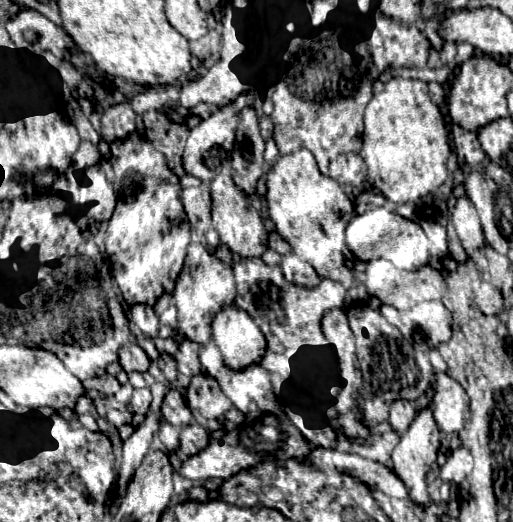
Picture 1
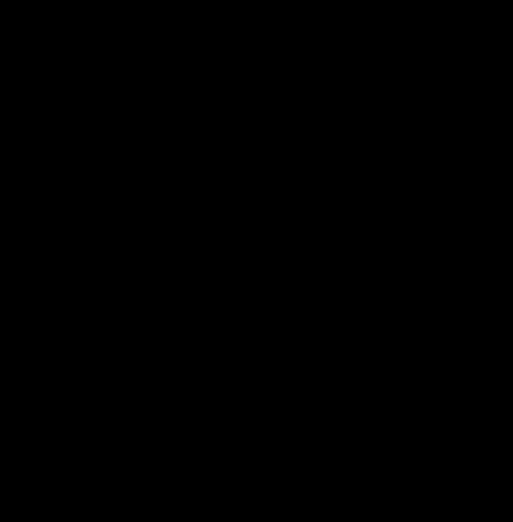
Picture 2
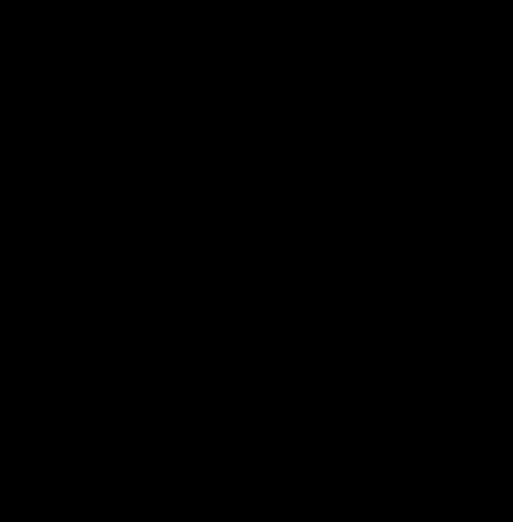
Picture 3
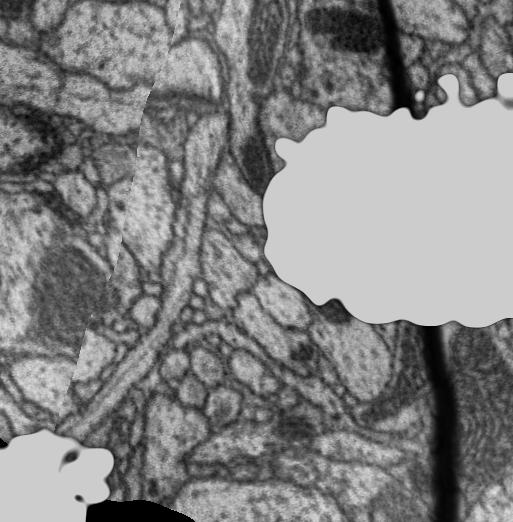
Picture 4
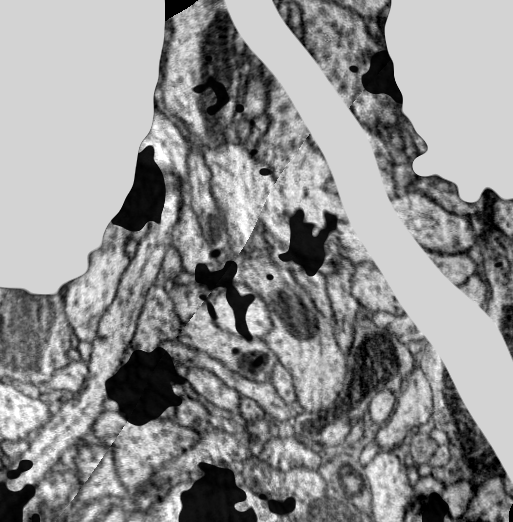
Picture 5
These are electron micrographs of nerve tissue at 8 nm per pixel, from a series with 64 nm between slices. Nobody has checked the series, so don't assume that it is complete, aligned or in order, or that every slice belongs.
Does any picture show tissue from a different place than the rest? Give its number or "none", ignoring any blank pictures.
none

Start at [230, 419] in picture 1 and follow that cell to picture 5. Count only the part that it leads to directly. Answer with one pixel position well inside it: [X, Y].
[249, 411]

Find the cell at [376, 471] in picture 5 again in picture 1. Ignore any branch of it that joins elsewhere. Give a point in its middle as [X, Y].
[416, 454]

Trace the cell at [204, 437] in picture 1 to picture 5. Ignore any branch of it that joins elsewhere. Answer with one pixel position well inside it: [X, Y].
[192, 415]

